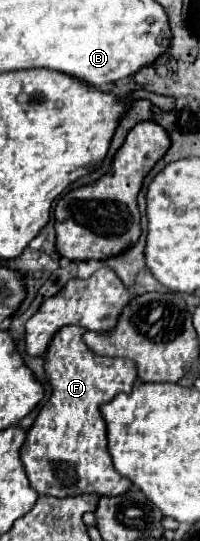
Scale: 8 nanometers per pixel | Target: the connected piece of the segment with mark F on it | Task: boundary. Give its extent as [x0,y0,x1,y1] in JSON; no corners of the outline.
[21,325,137,497]

